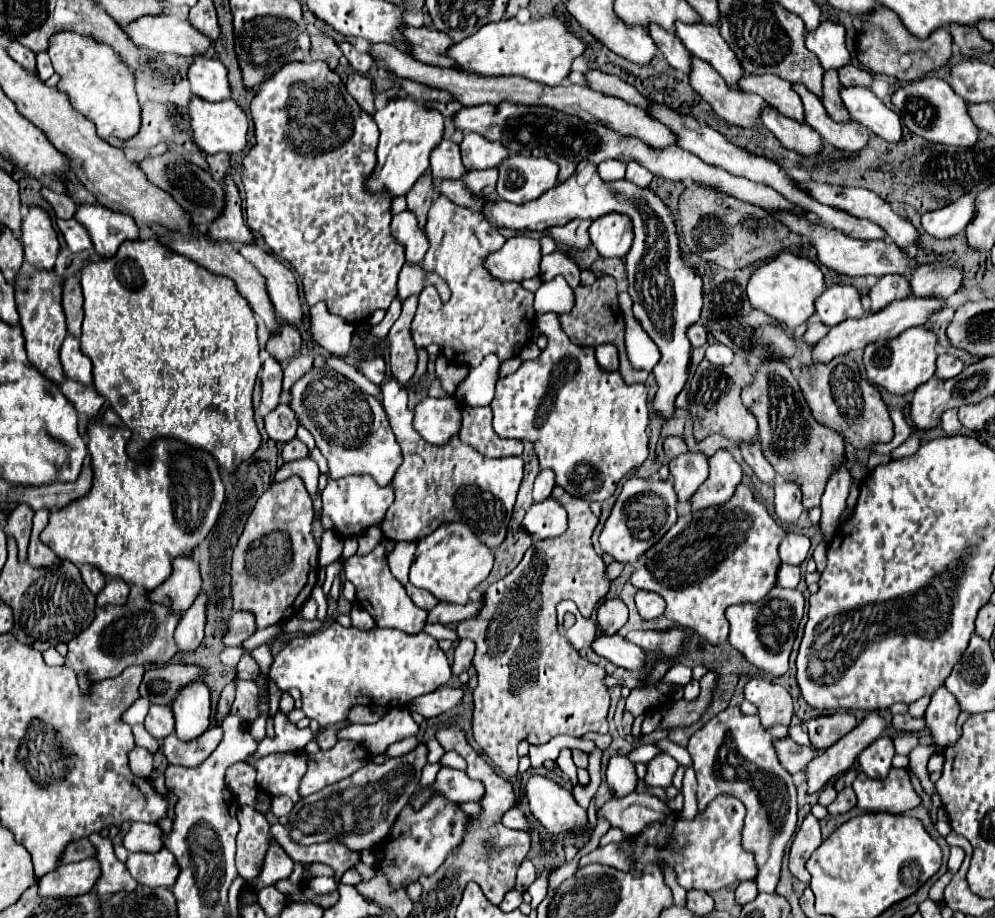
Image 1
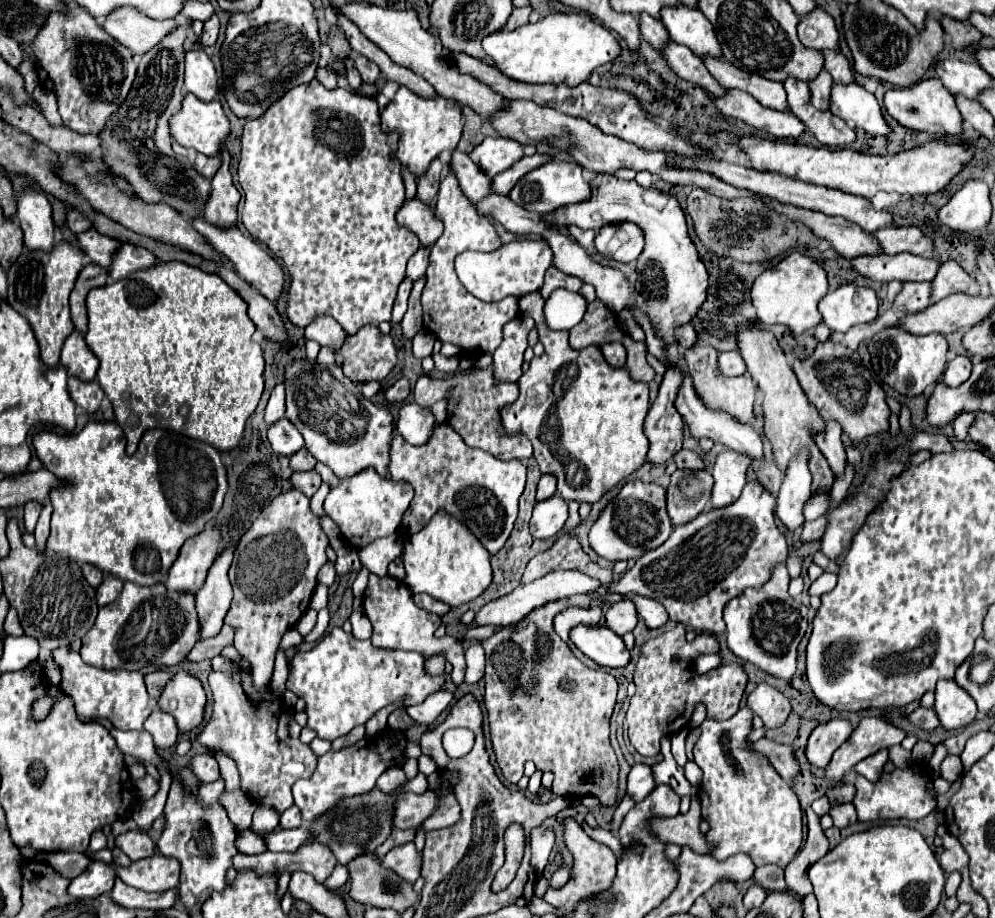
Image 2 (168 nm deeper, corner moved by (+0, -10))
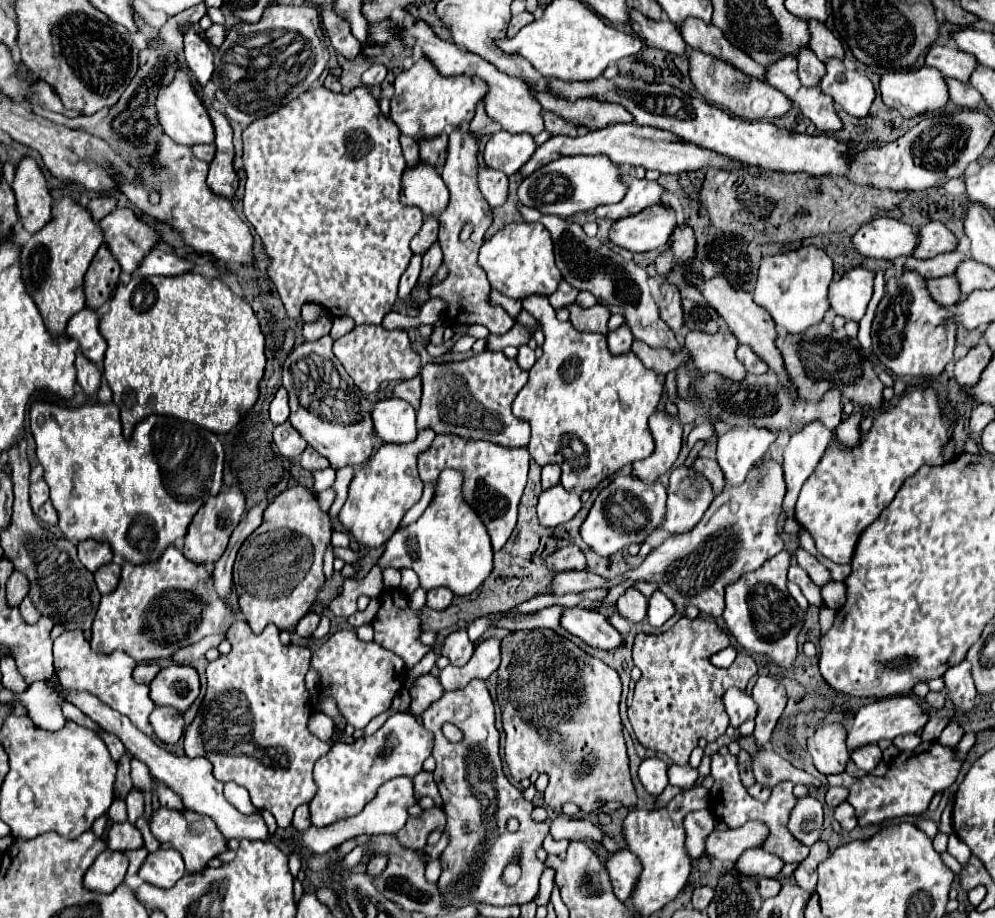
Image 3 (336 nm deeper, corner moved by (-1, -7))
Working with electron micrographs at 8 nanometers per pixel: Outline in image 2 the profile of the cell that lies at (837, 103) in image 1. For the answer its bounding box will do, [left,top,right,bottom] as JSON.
[808,70,834,108]

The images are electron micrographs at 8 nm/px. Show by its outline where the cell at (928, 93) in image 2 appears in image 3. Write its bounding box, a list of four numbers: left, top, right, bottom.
[881,67,949,119]

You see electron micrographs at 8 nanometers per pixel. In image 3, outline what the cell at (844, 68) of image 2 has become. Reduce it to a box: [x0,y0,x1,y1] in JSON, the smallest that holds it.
[809,21,845,63]

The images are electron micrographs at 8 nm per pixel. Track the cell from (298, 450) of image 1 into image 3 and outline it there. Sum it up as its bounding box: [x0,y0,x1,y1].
[299,447,329,471]

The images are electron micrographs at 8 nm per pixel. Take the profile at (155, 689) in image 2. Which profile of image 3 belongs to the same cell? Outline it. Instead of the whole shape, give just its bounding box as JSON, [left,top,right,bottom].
[133,663,159,685]

